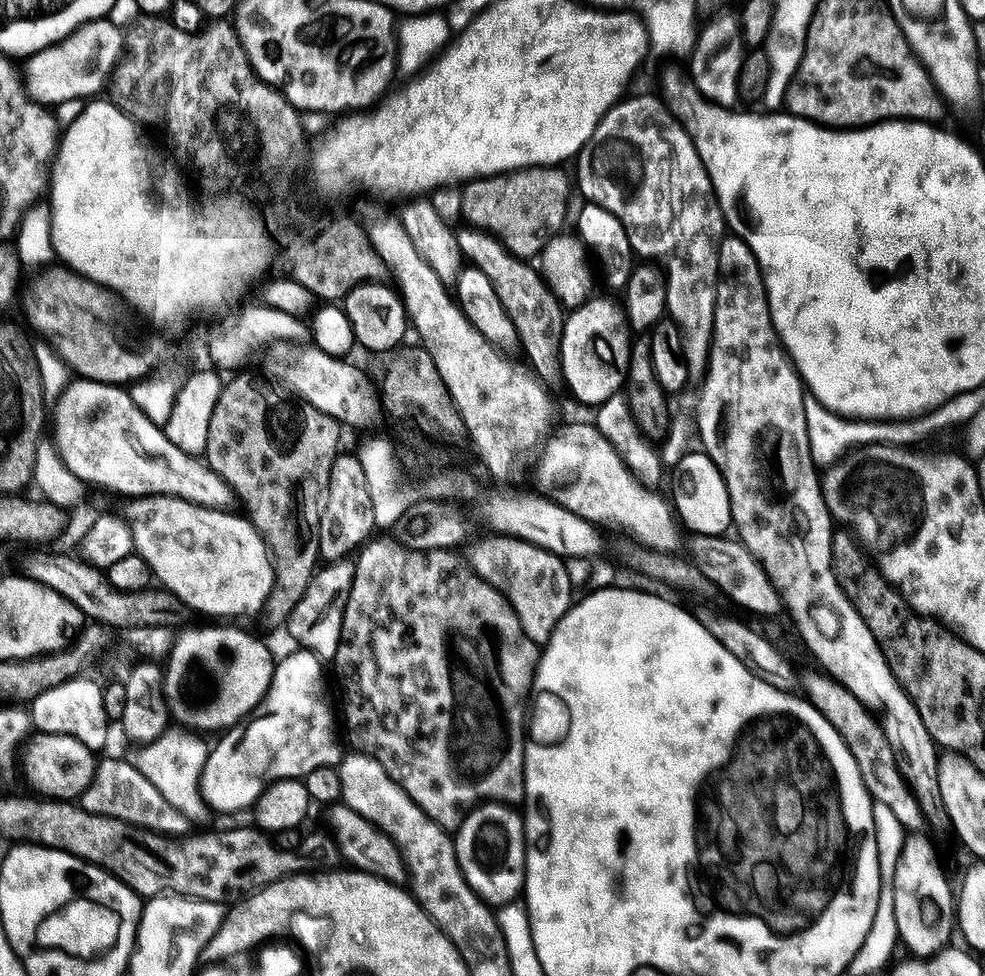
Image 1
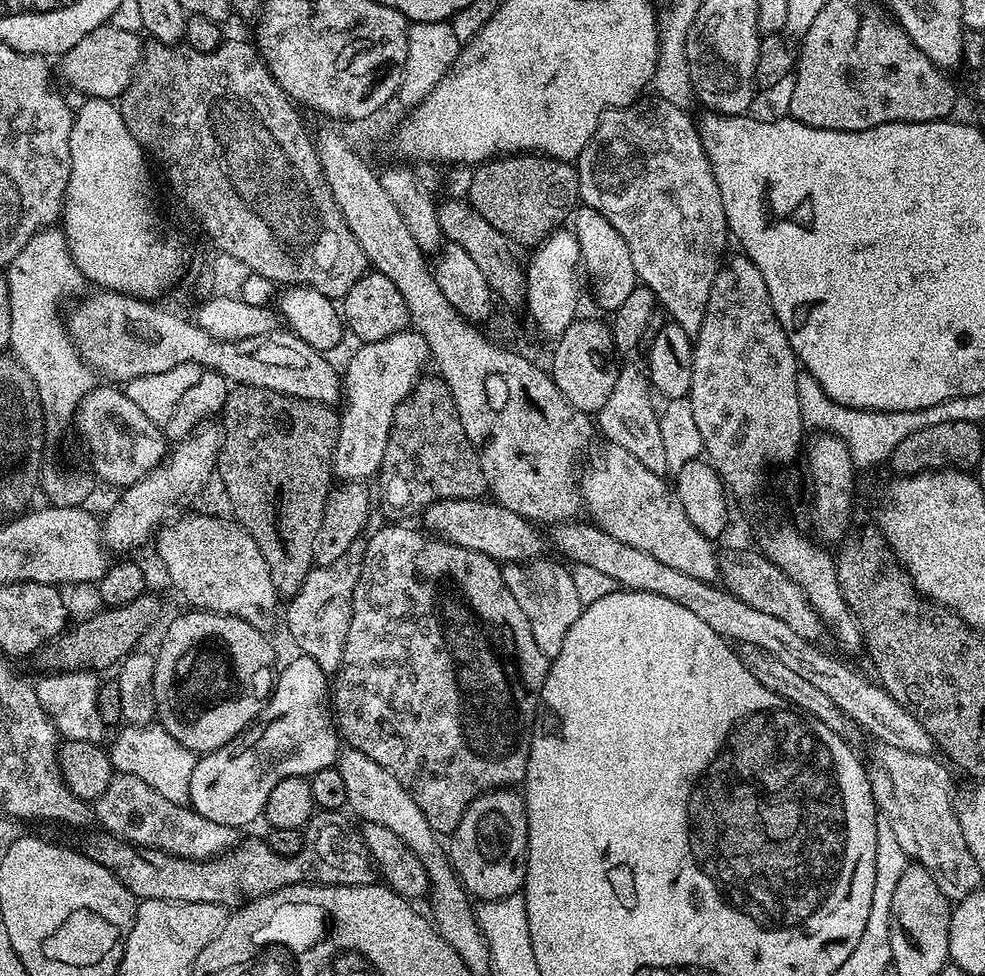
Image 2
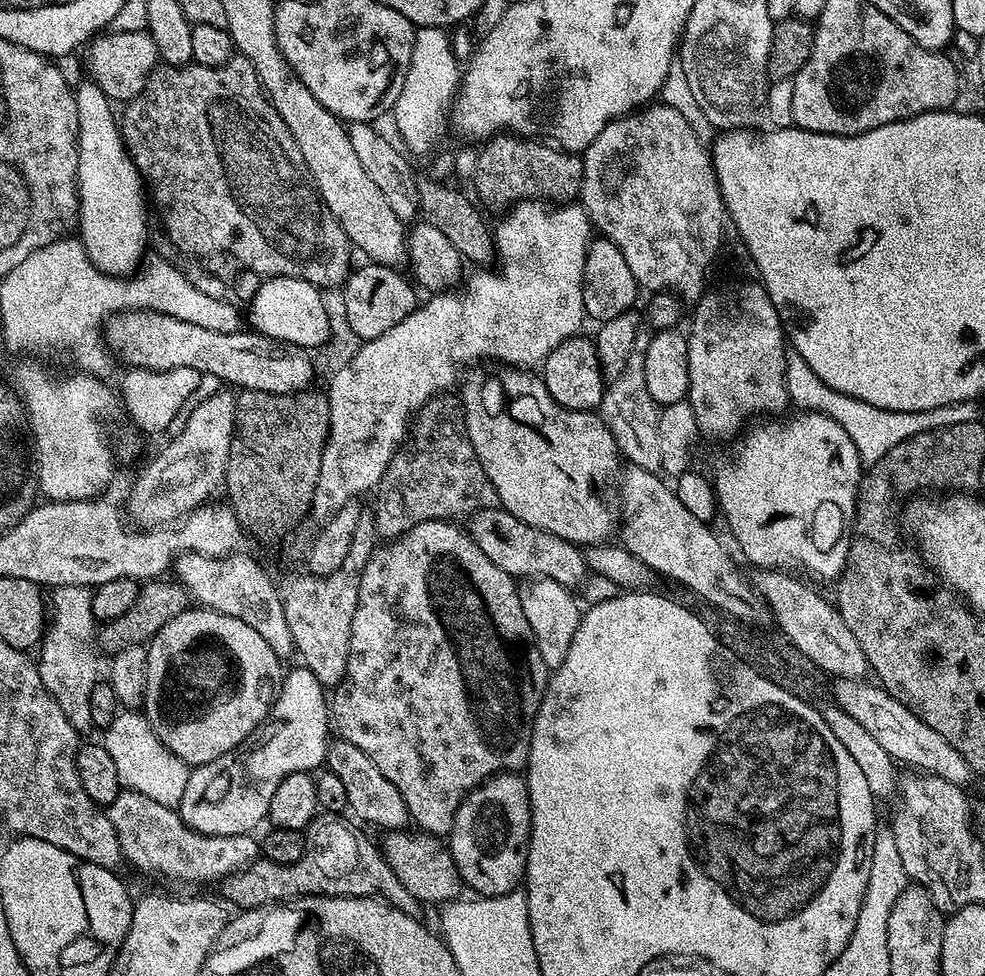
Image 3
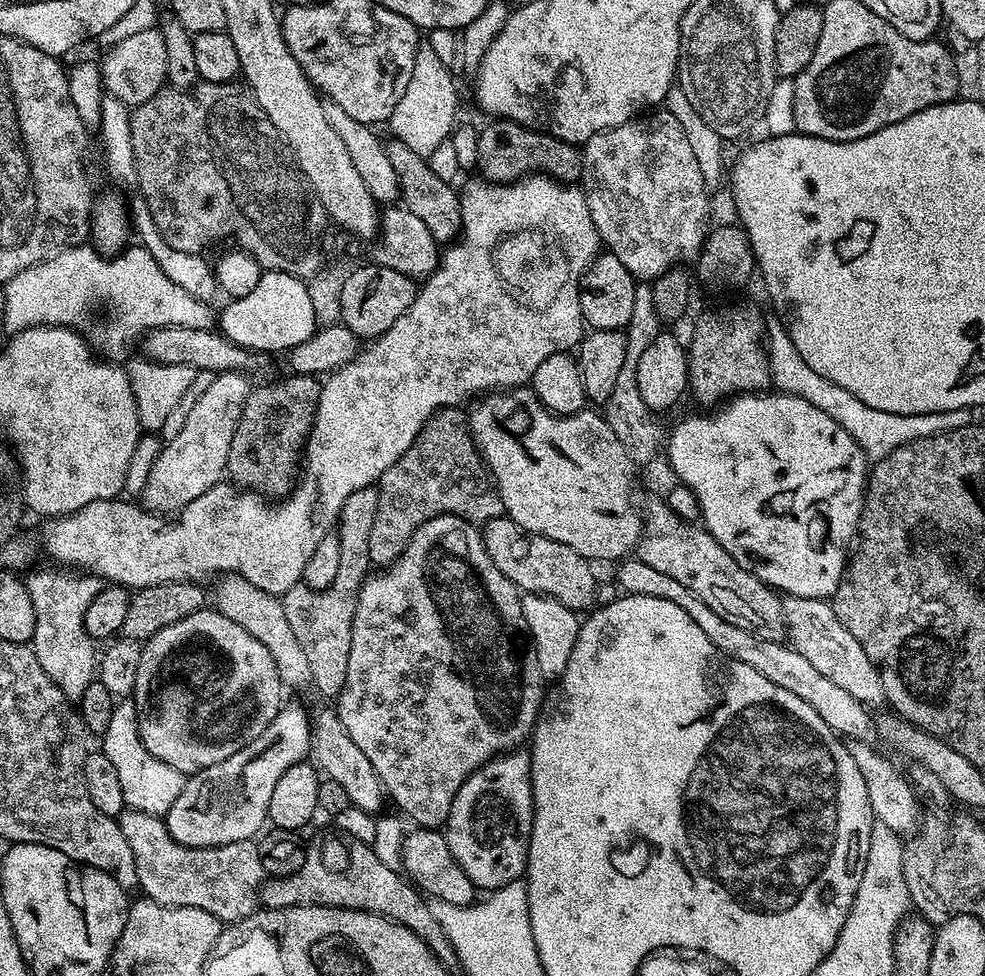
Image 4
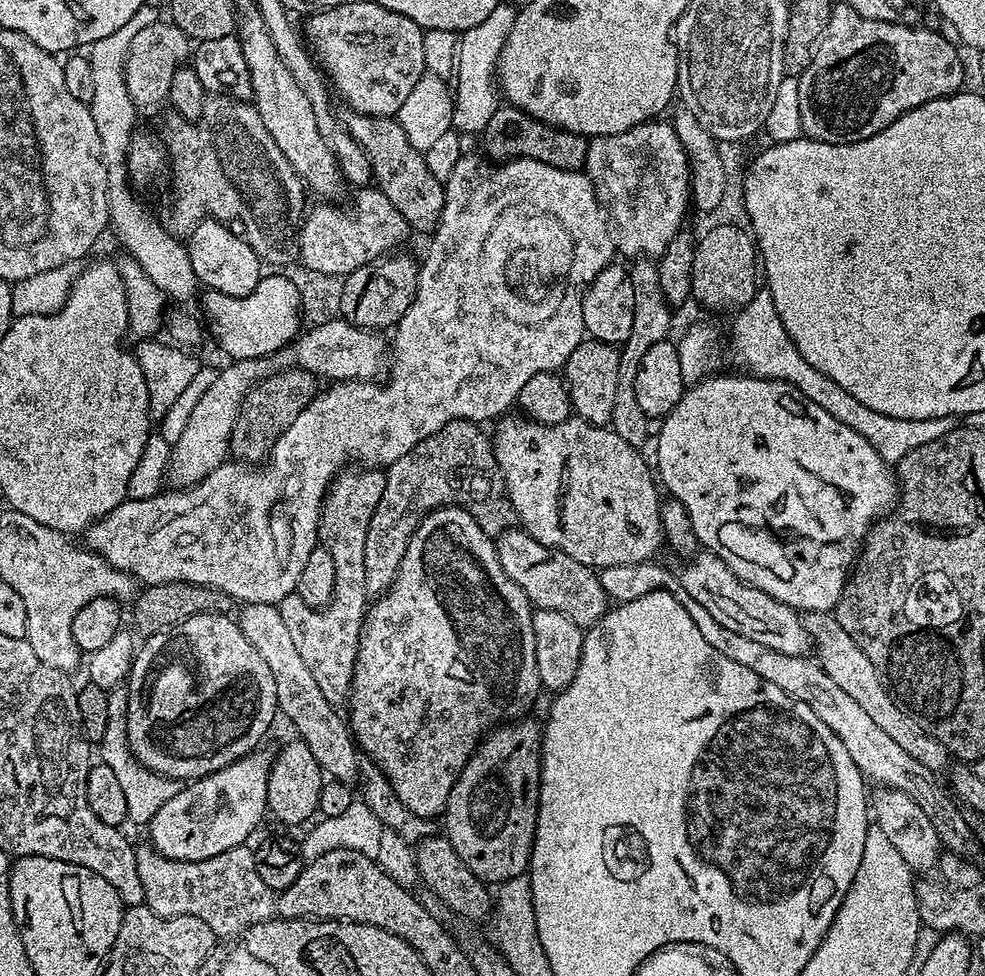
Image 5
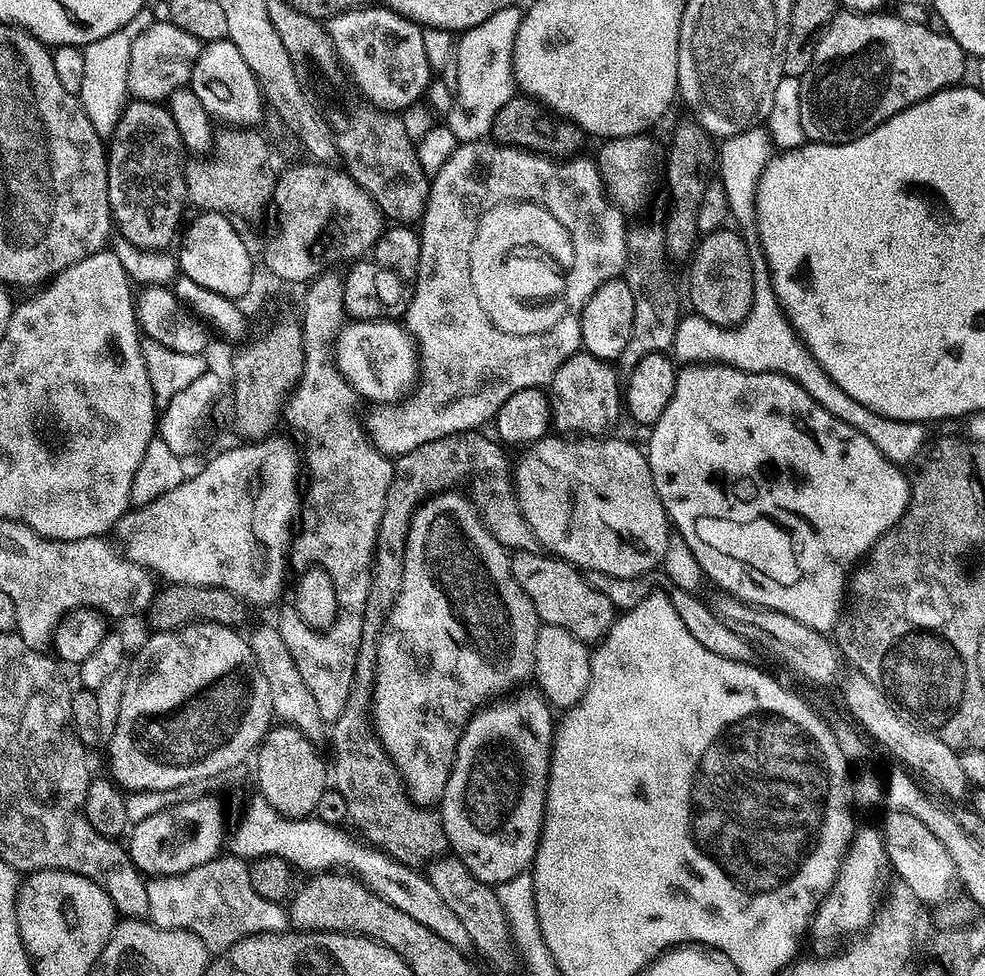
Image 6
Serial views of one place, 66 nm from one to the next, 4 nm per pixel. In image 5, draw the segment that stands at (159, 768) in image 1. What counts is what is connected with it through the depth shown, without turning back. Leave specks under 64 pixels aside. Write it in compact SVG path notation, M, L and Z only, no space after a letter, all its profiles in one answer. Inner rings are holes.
M127 687L111 689L108 692L108 705L110 706L110 715L106 721L106 734L102 734L98 745L98 756L106 766L110 766L110 770L114 770L118 783L122 786L126 798L128 820L147 822L152 819L154 814L158 814L158 810L162 810L162 806L166 806L166 802L170 802L170 798L174 798L174 794L180 792L181 785L168 776L159 776L157 772L142 767L128 748L128 735L126 734Z

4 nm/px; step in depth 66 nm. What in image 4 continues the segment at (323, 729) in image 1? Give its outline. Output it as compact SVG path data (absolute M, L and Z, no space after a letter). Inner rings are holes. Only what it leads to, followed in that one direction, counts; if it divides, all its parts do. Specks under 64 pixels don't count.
M285 703L280 713L238 754L230 754L230 758L222 758L222 762L214 762L214 766L206 766L206 770L193 772L182 786L182 794L174 798L174 806L166 814L168 833L182 838L187 848L209 848L210 846L226 846L230 842L252 840L261 835L268 820L270 798L274 794L274 786L278 786L278 778L290 770L290 766L301 763L309 755L312 746L312 726L309 713L303 712L296 704Z

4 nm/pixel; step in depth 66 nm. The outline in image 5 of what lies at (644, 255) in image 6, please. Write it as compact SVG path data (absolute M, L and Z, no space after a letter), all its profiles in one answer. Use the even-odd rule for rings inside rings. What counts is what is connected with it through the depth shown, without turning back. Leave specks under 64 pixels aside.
M648 258L637 259L633 264L636 265L631 265L629 276L634 286L634 320L629 337L620 348L618 394L614 397L614 414L610 427L618 434L618 438L622 438L622 442L630 442L630 446L643 449L648 440L650 417L642 414L642 406L638 406L638 398L634 395L634 374L638 374L638 366L646 350L650 350L652 344L669 339L673 309L666 302L666 294L662 294L656 264Z

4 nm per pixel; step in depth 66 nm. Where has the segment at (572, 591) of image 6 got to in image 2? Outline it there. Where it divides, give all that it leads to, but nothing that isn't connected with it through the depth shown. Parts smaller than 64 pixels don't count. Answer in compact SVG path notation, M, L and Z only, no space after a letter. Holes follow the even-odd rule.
M491 498L439 500L424 509L422 519L423 527L433 537L449 540L466 550L481 552L497 562L522 564L545 555L541 529L533 521L514 514L514 510L506 510L506 506Z

